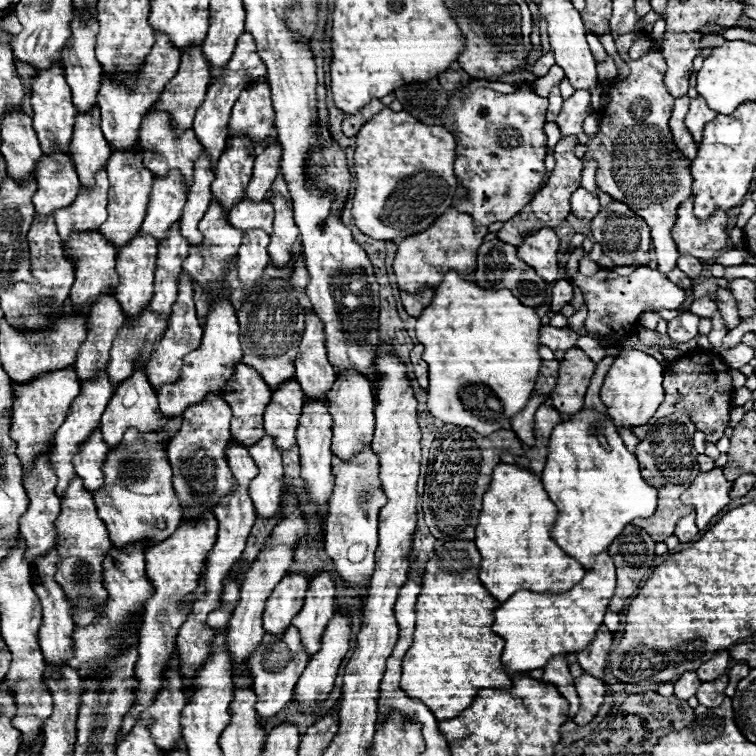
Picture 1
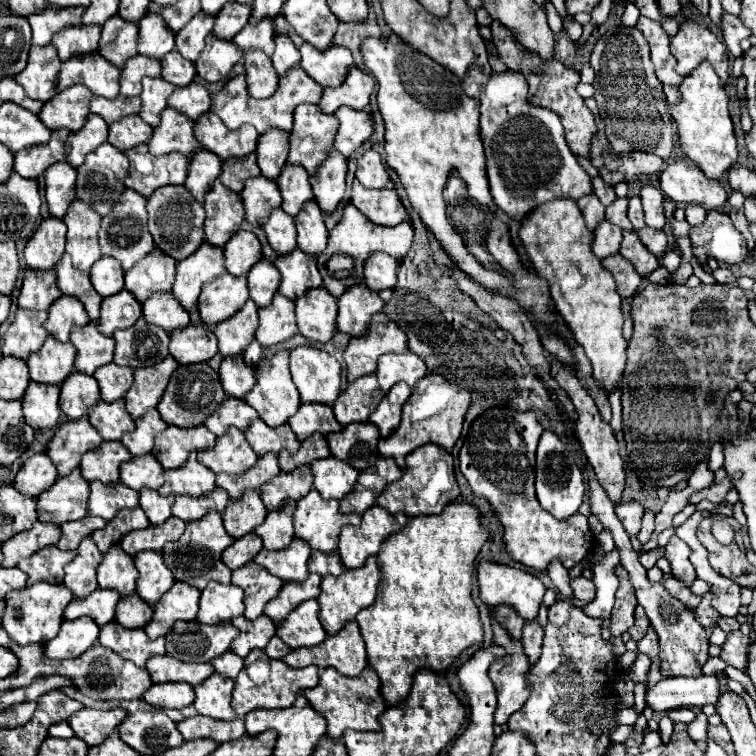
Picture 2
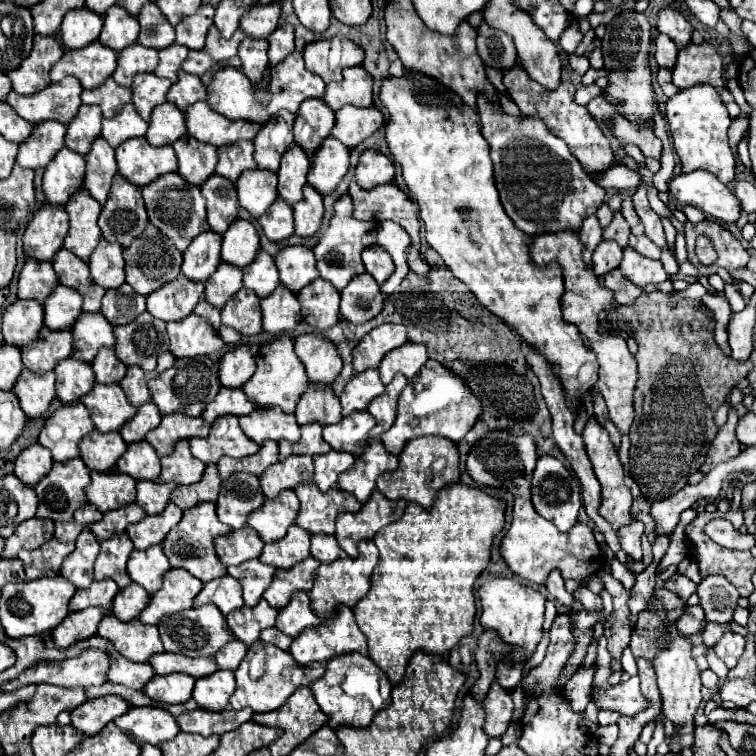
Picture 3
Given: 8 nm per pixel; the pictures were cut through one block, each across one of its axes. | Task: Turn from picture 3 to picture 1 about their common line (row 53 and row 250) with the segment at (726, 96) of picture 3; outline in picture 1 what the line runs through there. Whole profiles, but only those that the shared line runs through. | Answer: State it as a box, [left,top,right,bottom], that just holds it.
[672,194,728,262]

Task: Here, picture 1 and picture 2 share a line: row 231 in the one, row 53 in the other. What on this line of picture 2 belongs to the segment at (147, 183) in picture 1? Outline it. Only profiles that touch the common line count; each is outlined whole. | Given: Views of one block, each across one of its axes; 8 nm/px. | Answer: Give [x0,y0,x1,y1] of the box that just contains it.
[98,16,140,68]

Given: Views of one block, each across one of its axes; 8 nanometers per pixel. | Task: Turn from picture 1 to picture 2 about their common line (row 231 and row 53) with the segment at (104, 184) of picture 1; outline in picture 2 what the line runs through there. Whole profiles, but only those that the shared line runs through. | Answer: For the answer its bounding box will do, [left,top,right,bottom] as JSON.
[52,26,100,62]

